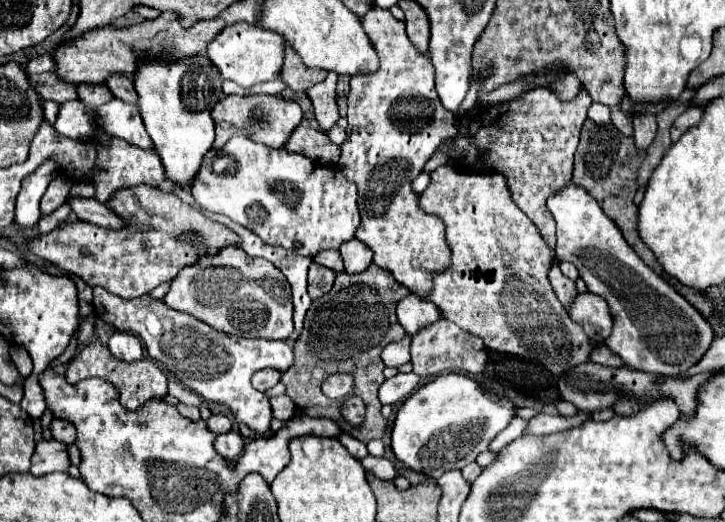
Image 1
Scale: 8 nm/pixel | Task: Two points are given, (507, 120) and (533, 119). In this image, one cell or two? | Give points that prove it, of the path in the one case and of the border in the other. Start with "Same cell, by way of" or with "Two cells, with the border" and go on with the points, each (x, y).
Same cell, by way of (520, 118)

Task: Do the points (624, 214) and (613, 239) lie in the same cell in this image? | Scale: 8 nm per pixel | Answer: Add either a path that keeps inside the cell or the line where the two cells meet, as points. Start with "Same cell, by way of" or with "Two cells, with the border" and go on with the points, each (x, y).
Two cells, with the border (590, 195), (597, 200), (599, 206), (602, 206), (603, 212), (619, 227), (629, 246), (637, 252), (645, 264)

